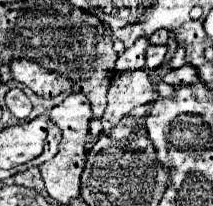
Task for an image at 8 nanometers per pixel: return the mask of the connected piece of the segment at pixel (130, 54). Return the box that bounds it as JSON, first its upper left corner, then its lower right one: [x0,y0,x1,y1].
[116,35,148,73]

